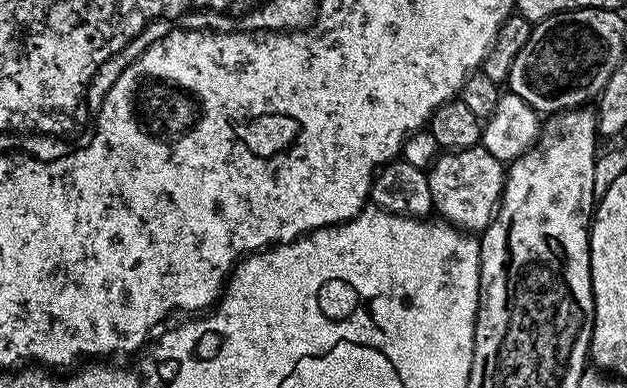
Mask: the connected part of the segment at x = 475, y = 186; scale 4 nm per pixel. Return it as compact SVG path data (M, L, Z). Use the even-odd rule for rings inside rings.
M482 144L463 149L448 149L446 152L440 153L439 157L431 163L427 170L429 192L433 192L434 213L442 221L449 222L464 232L482 232L486 230L487 225L495 217L499 197L503 194L504 177L504 163L499 162L497 156L490 154Z

